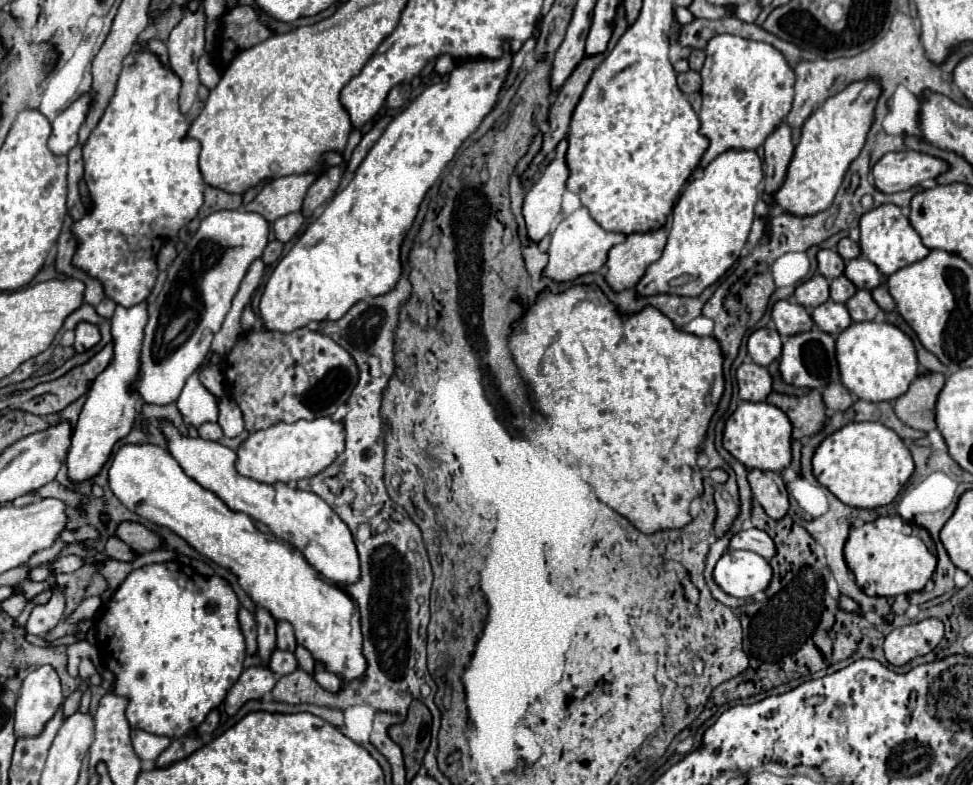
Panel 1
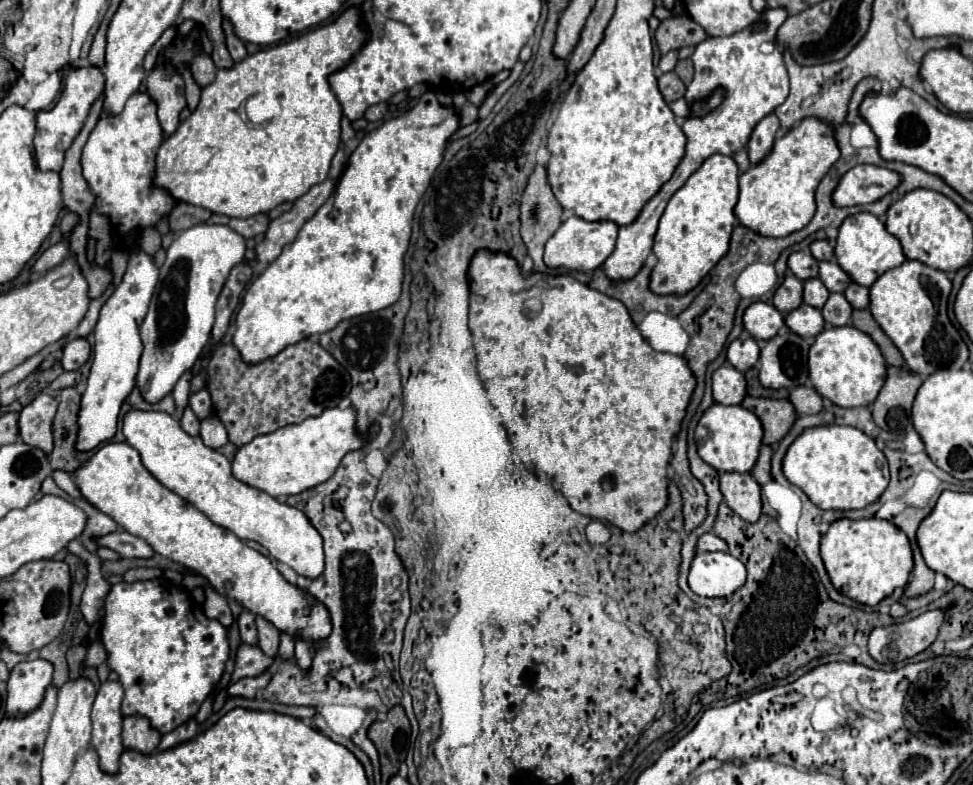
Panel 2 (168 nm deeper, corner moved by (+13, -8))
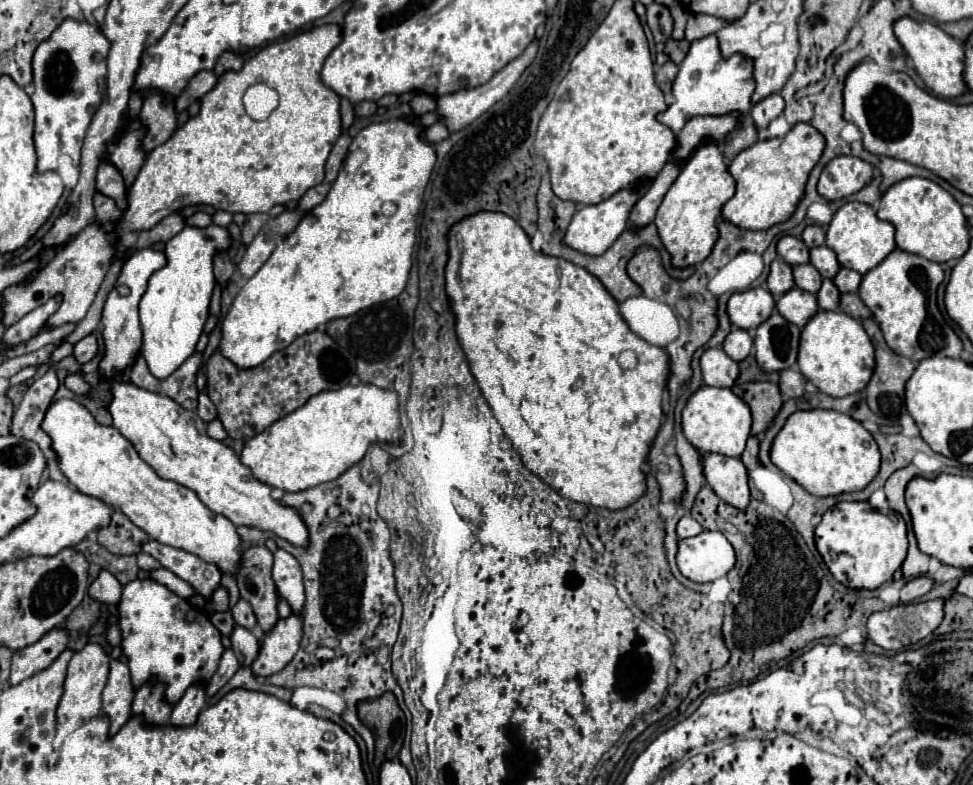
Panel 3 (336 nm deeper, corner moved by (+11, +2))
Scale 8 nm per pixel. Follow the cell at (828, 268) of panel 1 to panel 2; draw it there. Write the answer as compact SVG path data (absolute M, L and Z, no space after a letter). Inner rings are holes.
M794 252L788 258L788 268L804 282L810 278L818 278L818 262L808 252Z

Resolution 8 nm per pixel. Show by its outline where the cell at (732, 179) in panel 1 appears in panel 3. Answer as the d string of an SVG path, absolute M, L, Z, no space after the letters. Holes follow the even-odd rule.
M714 144L702 146L680 170L678 178L666 192L654 220L666 250L672 254L674 266L694 266L710 254L710 248L714 246L714 224L720 218L722 206L734 196L734 192L736 182L728 174L728 166L720 148Z

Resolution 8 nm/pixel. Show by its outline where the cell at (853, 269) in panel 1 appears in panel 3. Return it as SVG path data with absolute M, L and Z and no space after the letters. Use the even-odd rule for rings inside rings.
M818 246L810 250L810 264L820 272L822 278L834 278L834 272L838 272L840 264L836 260L836 254L828 246Z

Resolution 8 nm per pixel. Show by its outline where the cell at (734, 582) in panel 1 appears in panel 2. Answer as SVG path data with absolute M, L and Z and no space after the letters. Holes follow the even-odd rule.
M728 552L696 554L688 586L706 598L730 598L746 584L746 566Z

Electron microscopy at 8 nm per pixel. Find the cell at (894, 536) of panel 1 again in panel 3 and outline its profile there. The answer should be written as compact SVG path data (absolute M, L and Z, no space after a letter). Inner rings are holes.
M838 502L822 516L822 522L814 530L814 542L830 574L840 584L874 590L892 580L906 558L906 522L900 514L882 514L868 502Z

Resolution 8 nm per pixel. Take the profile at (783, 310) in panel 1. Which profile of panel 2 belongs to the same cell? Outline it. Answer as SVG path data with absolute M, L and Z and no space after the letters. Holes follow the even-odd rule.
M754 302L744 312L744 328L758 340L766 342L784 326L784 316L768 302Z

